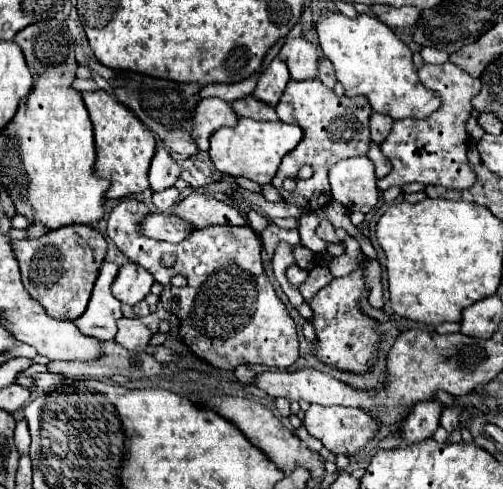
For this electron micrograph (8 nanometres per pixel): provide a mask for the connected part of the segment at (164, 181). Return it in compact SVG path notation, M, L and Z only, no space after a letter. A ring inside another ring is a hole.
M159 148L153 156L151 168L149 168L149 182L151 182L151 190L153 192L161 192L165 188L171 188L175 184L175 180L179 178L179 166L175 164L175 160L169 156L169 152L165 148Z

